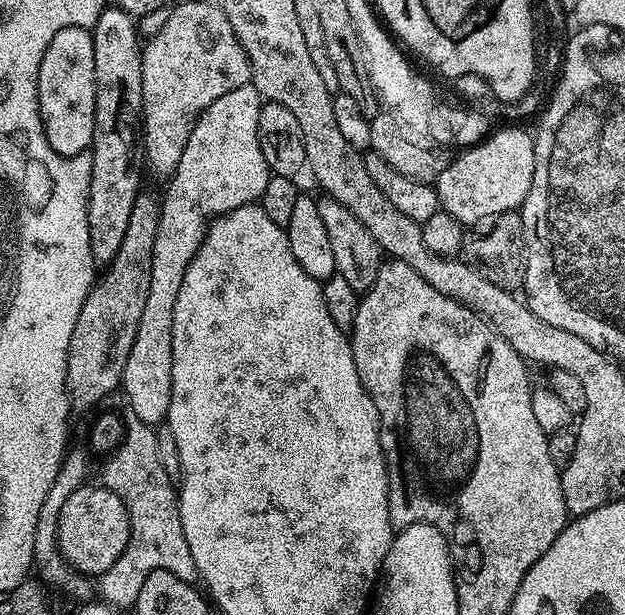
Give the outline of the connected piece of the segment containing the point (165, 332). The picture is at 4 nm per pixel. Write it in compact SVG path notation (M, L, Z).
M251 84L234 88L234 92L226 92L226 96L218 96L218 100L214 100L214 104L210 104L210 108L206 108L206 112L202 112L202 116L194 124L190 140L186 140L182 160L178 160L178 168L167 183L168 191L162 194L158 237L154 240L154 264L150 264L150 293L146 296L142 320L138 324L138 336L134 336L134 344L126 360L122 383L122 394L126 399L126 406L129 406L127 409L134 416L138 416L138 420L153 428L167 419L170 408L174 300L178 300L182 276L186 276L190 260L194 260L198 248L204 243L204 233L208 231L210 223L231 210L253 205L260 199L268 183L270 171L258 140L258 112L261 105L260 94Z

